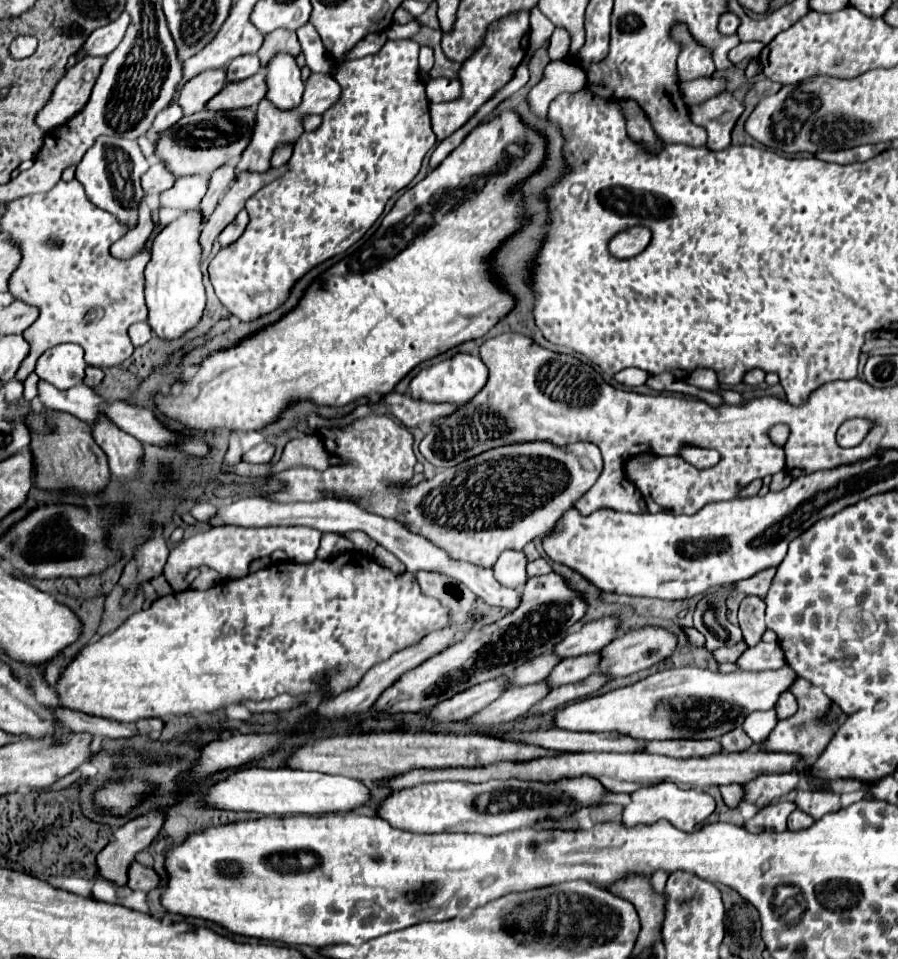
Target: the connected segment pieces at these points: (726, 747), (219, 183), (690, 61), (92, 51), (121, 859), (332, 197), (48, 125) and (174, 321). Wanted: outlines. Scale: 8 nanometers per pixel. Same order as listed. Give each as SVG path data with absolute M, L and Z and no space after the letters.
M733 728L725 736L721 736L719 742L723 746L723 752L743 752L743 750L749 750L753 746L749 736L743 732L743 728Z
M233 162L223 164L221 168L217 168L211 174L211 178L209 178L209 190L207 190L207 194L203 196L203 200L199 204L201 212L205 212L205 220L209 218L209 214L213 212L213 208L217 206L219 198L223 196L225 188L233 182L233 178L235 178L235 166L233 166Z
M675 24L671 37L681 45L677 59L677 76L681 82L695 80L697 76L711 76L715 72L710 51L693 39L685 24Z
M123 12L117 20L113 20L111 24L97 28L81 46L81 54L85 56L107 56L109 52L113 52L113 48L117 48L117 44L121 42L121 36L125 34L125 28L129 26L129 14Z
M151 810L143 816L131 818L127 824L115 830L115 840L109 842L97 856L101 876L107 880L127 884L127 870L135 860L135 854L145 850L159 834L165 822L161 810Z
M387 40L377 54L337 64L335 80L341 86L339 102L323 112L323 124L315 132L303 132L299 136L289 160L289 170L247 200L245 210L249 212L249 224L245 232L237 244L233 242L229 248L223 246L209 264L209 278L217 298L239 320L255 320L283 304L291 286L305 272L355 244L383 214L389 198L415 178L421 160L437 142L417 56L417 42Z
M83 58L65 72L65 76L53 88L47 106L39 110L41 130L47 132L59 124L65 124L65 120L73 118L87 104L103 60L105 58Z
M197 210L183 212L171 224L167 224L153 240L153 258L147 264L145 300L149 304L149 326L159 338L177 338L185 330L191 330L205 308L205 286L201 274L203 250L199 236L203 230L203 214Z

